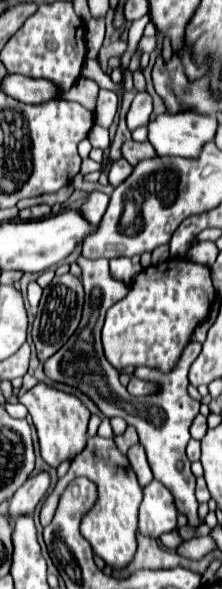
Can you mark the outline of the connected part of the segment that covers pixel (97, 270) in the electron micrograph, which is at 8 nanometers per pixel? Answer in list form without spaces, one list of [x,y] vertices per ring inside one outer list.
[[[82,255],[78,257],[78,265],[82,267],[82,283],[86,291],[86,303],[84,303],[84,315],[80,321],[80,327],[68,339],[64,347],[60,347],[50,359],[44,363],[44,373],[58,383],[70,385],[80,389],[82,393],[90,395],[90,399],[100,407],[104,415],[120,415],[128,425],[134,425],[140,437],[142,447],[146,449],[150,469],[154,473],[154,479],[160,481],[170,489],[174,495],[176,507],[180,513],[188,515],[190,525],[200,525],[196,509],[196,497],[194,497],[194,475],[190,471],[190,461],[186,457],[186,443],[190,441],[190,425],[200,413],[200,401],[192,399],[188,395],[188,369],[192,361],[200,353],[200,345],[192,343],[184,349],[184,355],[180,357],[180,363],[176,365],[176,371],[170,371],[168,375],[160,375],[160,371],[152,371],[148,367],[136,369],[136,377],[154,383],[158,389],[152,395],[142,395],[142,397],[132,397],[126,387],[128,385],[128,375],[120,375],[118,381],[118,371],[106,361],[102,353],[102,343],[100,343],[100,329],[104,325],[104,315],[108,307],[112,307],[116,301],[128,295],[130,285],[124,281],[116,281],[110,275],[108,269],[108,259],[106,261],[88,261]]]

